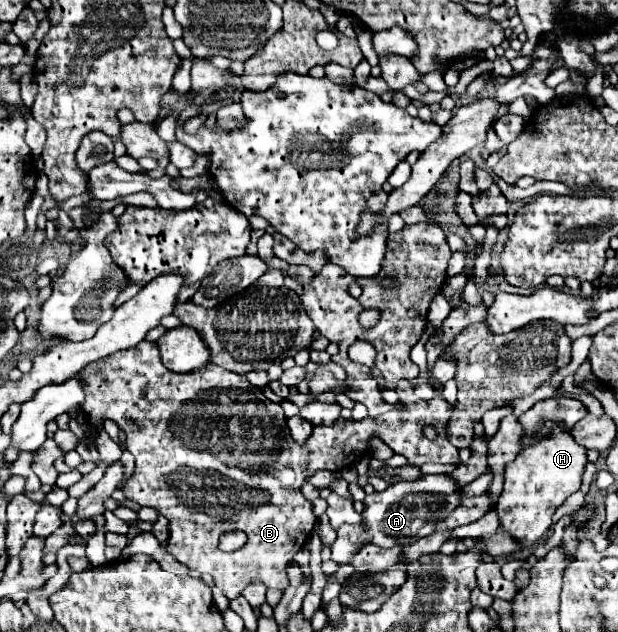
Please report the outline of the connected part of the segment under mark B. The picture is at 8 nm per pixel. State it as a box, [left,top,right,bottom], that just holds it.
[79,340,459,600]

